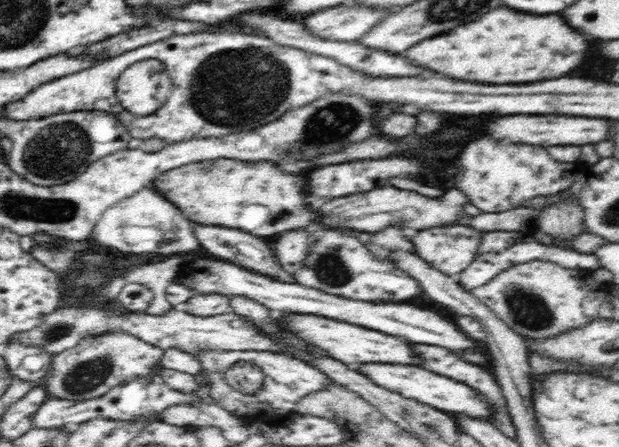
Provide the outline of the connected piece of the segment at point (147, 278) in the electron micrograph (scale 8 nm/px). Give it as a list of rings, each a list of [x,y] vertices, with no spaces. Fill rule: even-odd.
[[[172,256],[162,262],[131,267],[132,270],[125,275],[126,282],[142,284],[153,294],[153,299],[151,299],[151,303],[149,303],[145,312],[159,315],[173,309],[165,297],[166,288],[172,283],[172,279],[175,278],[178,270],[182,268],[180,266],[184,264],[182,262],[185,261],[191,261],[191,259]]]

